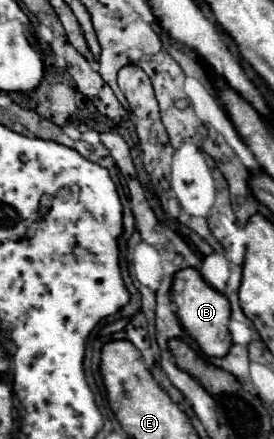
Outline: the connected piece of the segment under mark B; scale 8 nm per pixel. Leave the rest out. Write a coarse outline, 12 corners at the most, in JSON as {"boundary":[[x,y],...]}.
{"boundary":[[196,269],[174,275],[182,327],[208,357],[232,339],[228,299]]}

